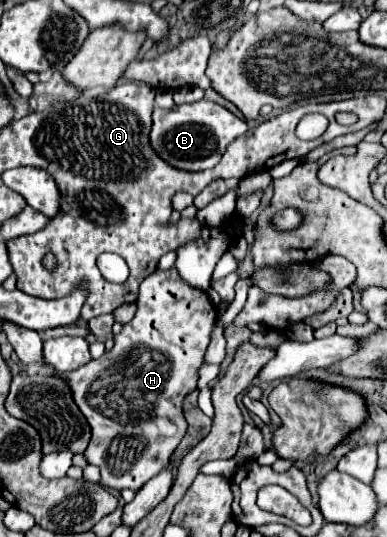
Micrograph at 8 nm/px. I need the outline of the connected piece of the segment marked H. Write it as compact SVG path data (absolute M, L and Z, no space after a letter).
M175 268L171 270L157 270L153 272L151 276L147 276L143 282L141 282L141 290L139 290L139 298L137 298L137 314L135 318L123 326L121 334L115 336L115 346L113 350L105 352L99 360L91 360L89 364L81 366L79 370L73 370L69 374L59 374L63 376L69 384L71 384L71 390L73 390L73 398L77 402L77 406L81 408L81 412L87 416L87 422L91 424L91 430L93 430L93 436L91 436L91 442L87 446L87 452L85 452L85 458L89 464L95 464L101 468L101 482L111 488L111 490L123 490L123 488L129 488L129 490L139 490L145 482L149 482L153 478L153 474L159 474L159 470L163 470L163 466L169 464L173 452L177 450L177 446L181 444L183 436L187 434L187 420L185 420L185 414L183 414L183 400L193 392L197 390L197 382L199 382L199 368L203 364L203 356L205 356L205 350L211 342L211 332L215 328L215 320L217 320L217 308L215 304L209 300L207 292L205 290L199 290L199 288L193 288L189 286L187 282L183 282L179 278L179 272Z

